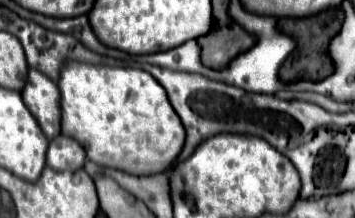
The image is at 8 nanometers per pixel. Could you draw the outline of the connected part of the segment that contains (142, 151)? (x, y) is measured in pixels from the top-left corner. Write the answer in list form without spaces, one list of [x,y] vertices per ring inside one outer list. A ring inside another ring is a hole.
[[[67,63],[59,79],[61,91],[61,133],[75,139],[87,153],[87,159],[95,165],[119,169],[129,175],[155,175],[165,173],[177,159],[185,145],[185,129],[179,115],[173,111],[165,89],[143,69],[131,67],[107,67],[107,65],[85,65]]]

